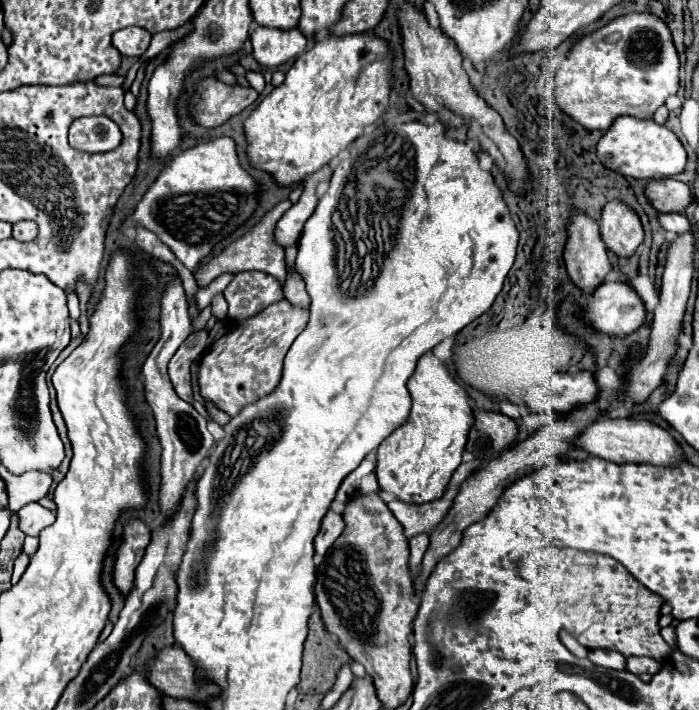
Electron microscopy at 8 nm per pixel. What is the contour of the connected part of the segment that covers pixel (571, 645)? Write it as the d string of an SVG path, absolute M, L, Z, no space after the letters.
M561 631L561 641L563 641L563 645L565 645L573 655L577 655L577 657L587 657L589 649L583 647L583 645L581 645L573 635L569 635L567 631Z

